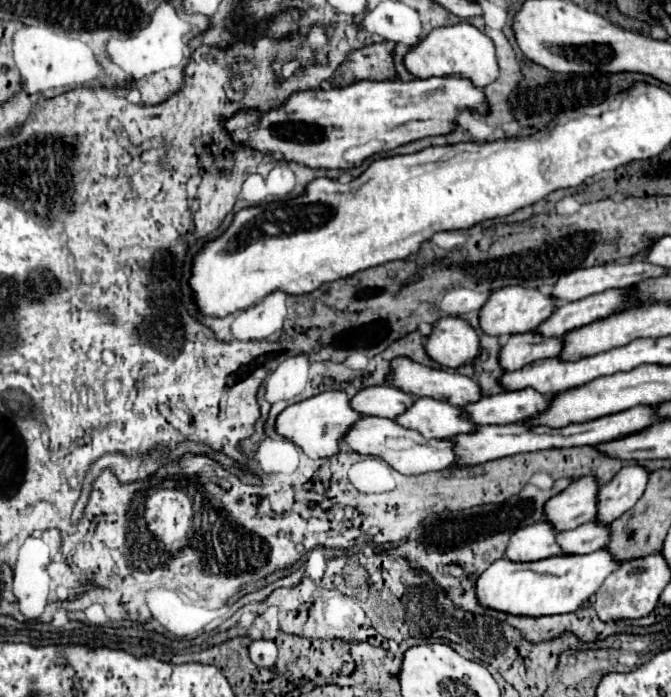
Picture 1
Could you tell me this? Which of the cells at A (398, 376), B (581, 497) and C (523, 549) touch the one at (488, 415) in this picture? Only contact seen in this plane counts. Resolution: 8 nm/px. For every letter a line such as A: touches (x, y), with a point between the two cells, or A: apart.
A: touches (472, 403)
B: apart
C: apart

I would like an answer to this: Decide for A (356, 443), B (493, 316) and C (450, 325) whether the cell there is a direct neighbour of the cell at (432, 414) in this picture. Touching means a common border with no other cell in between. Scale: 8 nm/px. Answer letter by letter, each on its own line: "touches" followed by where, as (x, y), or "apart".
A: touches (418, 432)
B: apart
C: apart

